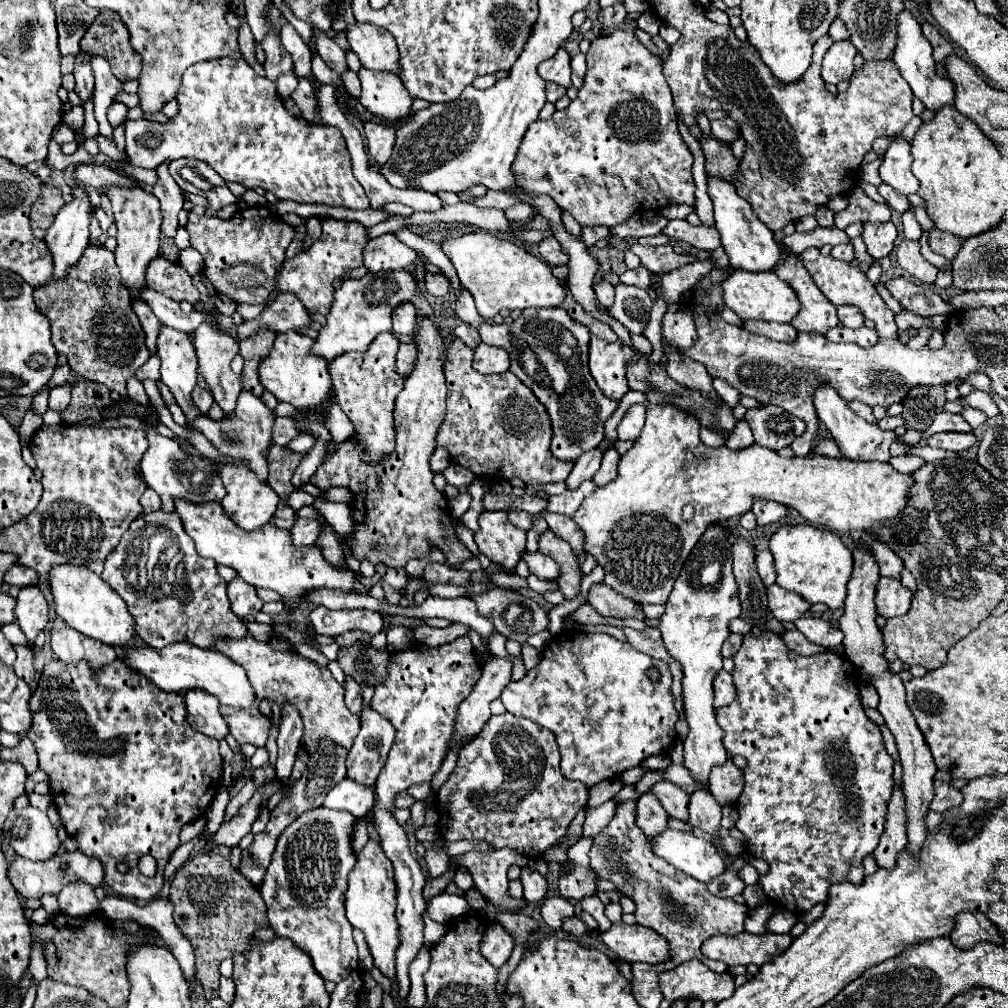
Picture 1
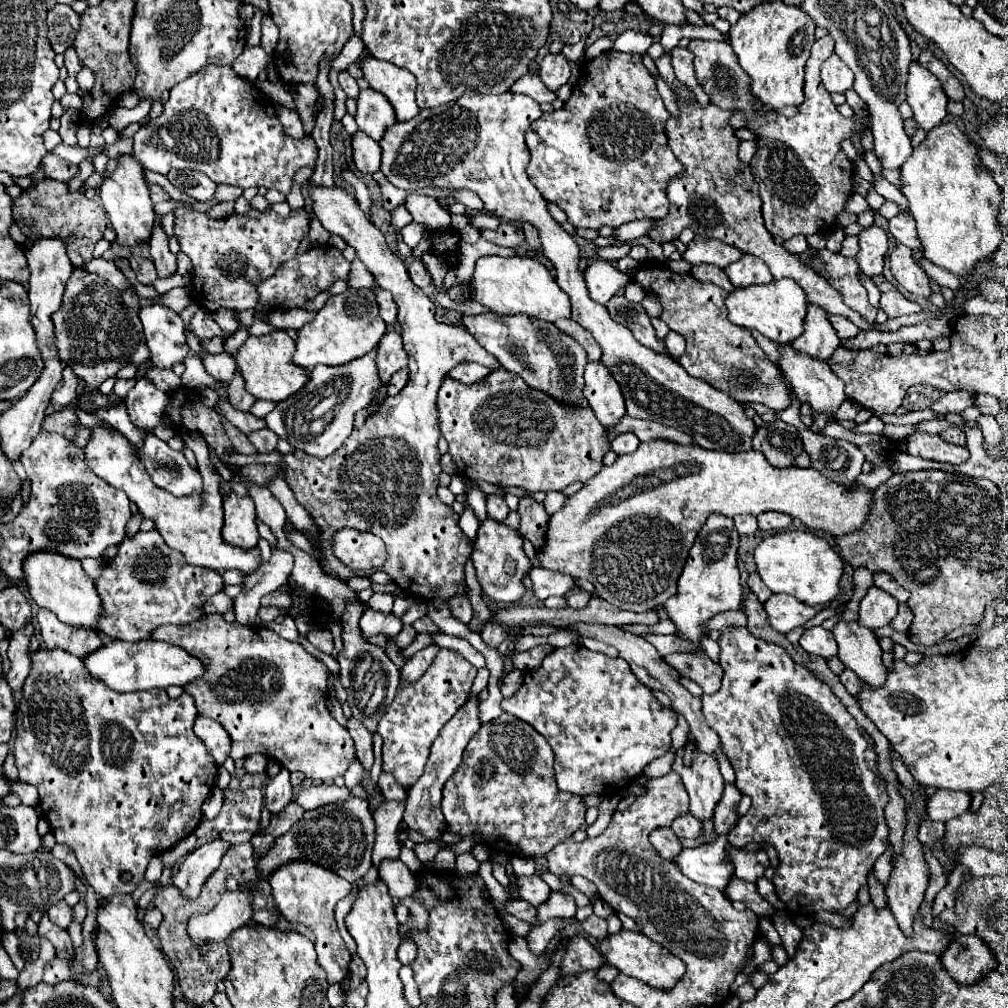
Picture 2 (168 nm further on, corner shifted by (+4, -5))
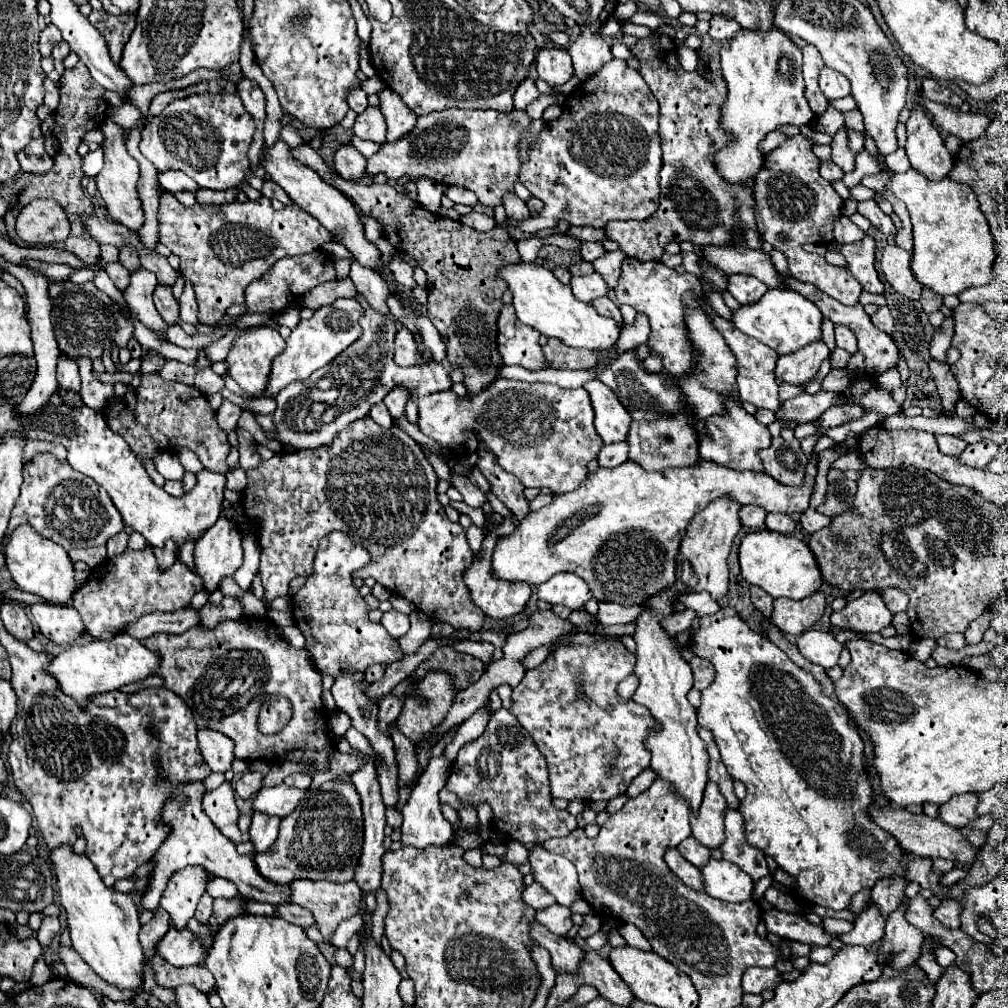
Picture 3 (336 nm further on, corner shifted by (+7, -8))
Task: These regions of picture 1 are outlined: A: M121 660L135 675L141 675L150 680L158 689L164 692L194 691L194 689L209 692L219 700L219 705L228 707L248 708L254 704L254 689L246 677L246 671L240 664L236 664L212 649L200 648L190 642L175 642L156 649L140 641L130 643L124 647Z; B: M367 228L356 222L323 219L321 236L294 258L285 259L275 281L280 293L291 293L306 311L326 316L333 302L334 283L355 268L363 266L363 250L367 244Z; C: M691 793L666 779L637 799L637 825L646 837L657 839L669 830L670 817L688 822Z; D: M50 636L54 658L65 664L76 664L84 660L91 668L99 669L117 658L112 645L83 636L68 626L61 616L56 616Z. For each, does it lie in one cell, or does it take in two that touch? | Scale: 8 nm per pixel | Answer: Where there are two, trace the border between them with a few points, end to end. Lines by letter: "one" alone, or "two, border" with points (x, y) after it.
A: one
B: one
C: two, border (651, 790), (661, 803), (670, 816)
D: one

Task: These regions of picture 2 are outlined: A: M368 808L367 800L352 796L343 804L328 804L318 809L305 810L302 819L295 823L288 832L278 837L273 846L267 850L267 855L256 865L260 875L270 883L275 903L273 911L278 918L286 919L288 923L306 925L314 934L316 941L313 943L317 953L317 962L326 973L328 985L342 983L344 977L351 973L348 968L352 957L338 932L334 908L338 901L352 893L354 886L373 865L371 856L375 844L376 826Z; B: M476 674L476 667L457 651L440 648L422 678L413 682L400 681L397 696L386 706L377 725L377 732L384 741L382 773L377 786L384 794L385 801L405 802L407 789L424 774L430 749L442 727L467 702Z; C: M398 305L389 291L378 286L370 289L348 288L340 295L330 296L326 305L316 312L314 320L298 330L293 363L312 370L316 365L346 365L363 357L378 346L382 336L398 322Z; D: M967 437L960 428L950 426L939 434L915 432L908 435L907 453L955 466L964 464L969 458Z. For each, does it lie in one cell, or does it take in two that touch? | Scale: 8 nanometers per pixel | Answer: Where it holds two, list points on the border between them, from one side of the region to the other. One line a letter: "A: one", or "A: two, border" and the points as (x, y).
A: two, border (267, 878), (276, 868), (290, 860), (309, 859), (343, 876), (354, 885)
B: two, border (382, 772), (387, 772), (406, 790)
C: two, border (374, 287), (379, 316), (388, 328)
D: two, border (939, 433), (946, 441), (964, 446)

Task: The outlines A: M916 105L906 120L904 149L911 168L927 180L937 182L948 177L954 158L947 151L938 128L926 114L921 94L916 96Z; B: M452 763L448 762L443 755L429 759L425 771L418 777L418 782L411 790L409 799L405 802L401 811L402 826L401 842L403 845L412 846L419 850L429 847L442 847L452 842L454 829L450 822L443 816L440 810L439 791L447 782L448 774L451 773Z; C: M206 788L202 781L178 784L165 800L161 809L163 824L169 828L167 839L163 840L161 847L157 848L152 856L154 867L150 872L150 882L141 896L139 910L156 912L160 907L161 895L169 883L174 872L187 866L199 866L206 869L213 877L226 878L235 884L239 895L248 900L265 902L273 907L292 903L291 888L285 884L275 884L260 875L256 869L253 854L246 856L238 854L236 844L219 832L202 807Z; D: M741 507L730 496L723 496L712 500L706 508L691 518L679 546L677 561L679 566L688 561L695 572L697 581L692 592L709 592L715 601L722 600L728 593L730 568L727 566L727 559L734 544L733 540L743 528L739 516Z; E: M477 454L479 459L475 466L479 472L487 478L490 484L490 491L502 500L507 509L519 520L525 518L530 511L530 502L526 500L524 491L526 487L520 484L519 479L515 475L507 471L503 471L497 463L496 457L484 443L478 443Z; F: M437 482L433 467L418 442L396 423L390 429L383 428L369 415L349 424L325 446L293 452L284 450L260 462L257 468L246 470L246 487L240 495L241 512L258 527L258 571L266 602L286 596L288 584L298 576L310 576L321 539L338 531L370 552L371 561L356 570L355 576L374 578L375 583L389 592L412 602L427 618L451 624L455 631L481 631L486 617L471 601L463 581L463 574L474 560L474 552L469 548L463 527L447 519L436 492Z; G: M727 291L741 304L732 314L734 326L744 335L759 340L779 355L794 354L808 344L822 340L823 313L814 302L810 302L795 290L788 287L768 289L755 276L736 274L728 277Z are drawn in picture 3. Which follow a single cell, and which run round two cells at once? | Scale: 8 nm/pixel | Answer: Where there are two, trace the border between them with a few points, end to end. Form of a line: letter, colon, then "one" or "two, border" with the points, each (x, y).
A: one
B: one
C: one
D: one
E: one
F: one
G: two, border (768, 289), (757, 301), (741, 306)

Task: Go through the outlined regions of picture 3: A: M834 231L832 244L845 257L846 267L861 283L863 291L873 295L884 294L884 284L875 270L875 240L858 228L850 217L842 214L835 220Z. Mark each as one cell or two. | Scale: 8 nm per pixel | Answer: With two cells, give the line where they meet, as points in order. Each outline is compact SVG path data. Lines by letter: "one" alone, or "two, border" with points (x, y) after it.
A: two, border (865, 235), (850, 243), (835, 241)

